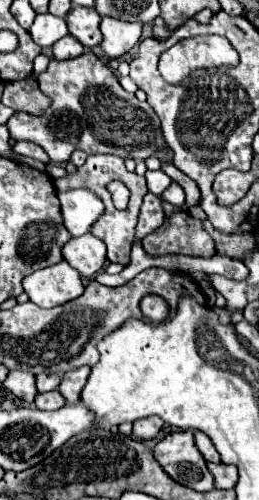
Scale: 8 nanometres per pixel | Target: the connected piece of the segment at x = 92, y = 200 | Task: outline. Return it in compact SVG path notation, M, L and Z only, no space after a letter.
M74 189L60 193L60 207L64 227L72 237L80 237L90 231L92 223L102 215L102 201L98 195L86 189Z

